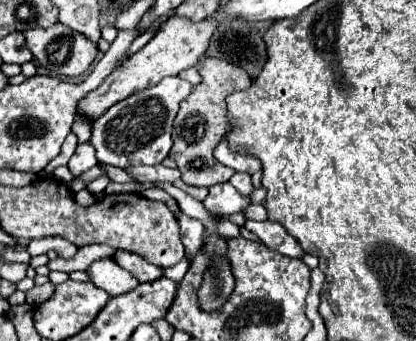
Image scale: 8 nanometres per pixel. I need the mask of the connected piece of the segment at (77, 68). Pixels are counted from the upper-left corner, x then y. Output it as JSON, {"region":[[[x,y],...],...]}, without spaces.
{"region":[[[61,23],[55,27],[47,27],[47,29],[29,29],[23,35],[27,39],[29,51],[35,55],[41,69],[45,69],[51,77],[77,79],[91,67],[91,63],[95,61],[95,57],[99,53],[95,43],[91,43],[89,39],[83,39],[83,35],[79,35],[77,31],[71,31],[69,27],[65,27]]]}

